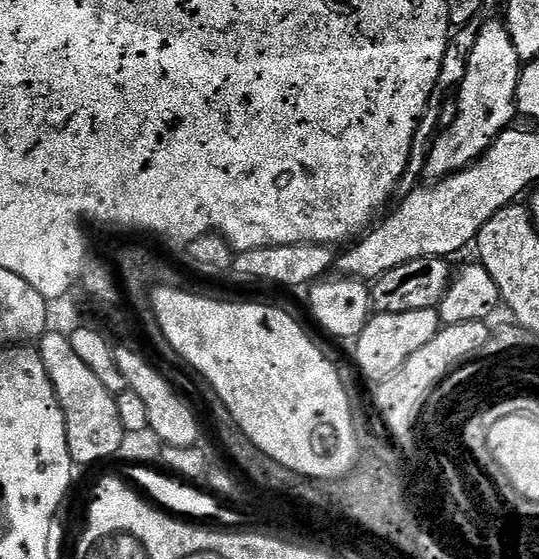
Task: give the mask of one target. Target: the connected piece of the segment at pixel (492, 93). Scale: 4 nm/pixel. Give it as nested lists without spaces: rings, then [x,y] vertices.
[[[487,18],[487,21],[479,24],[477,42],[473,42],[473,51],[465,66],[465,78],[454,97],[455,117],[451,125],[447,129],[444,127],[429,145],[422,174],[424,181],[443,180],[474,164],[506,128],[512,127],[514,120],[511,119],[516,119],[515,95],[521,61],[517,50],[513,50],[513,38],[509,38],[506,23],[502,19],[495,19],[499,18]]]

